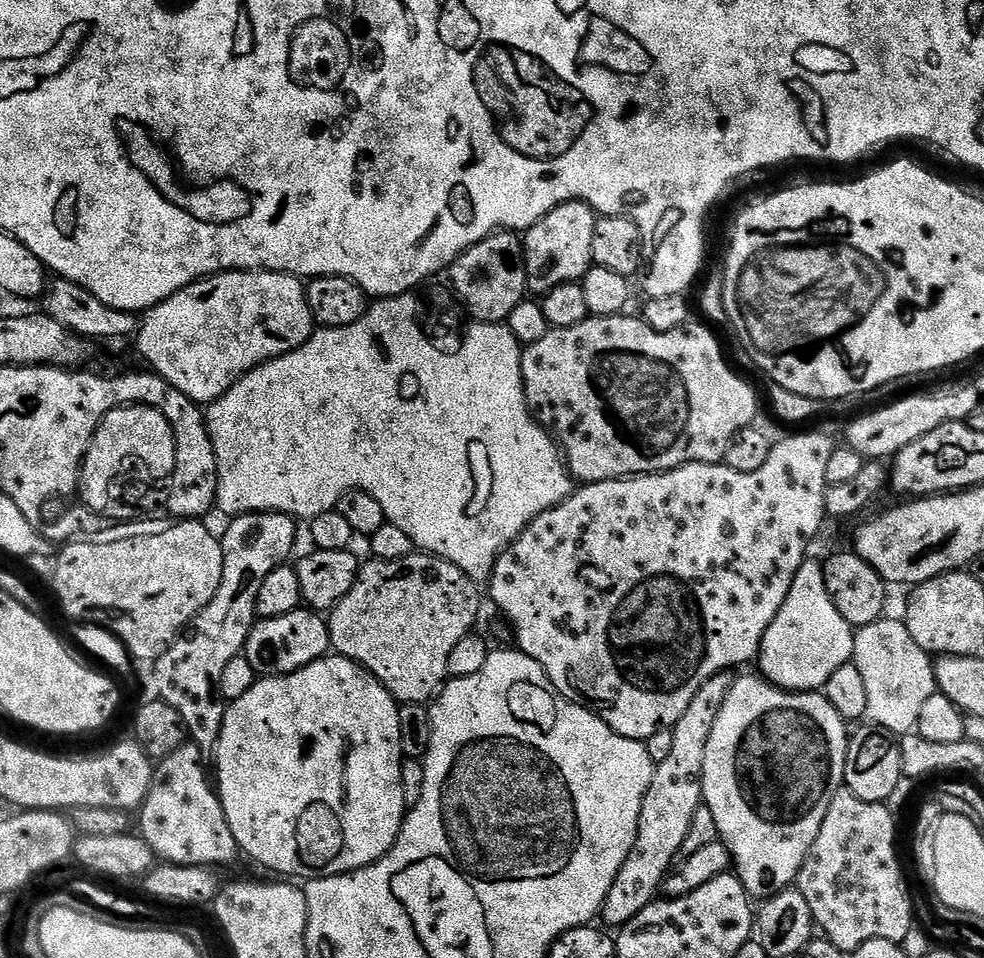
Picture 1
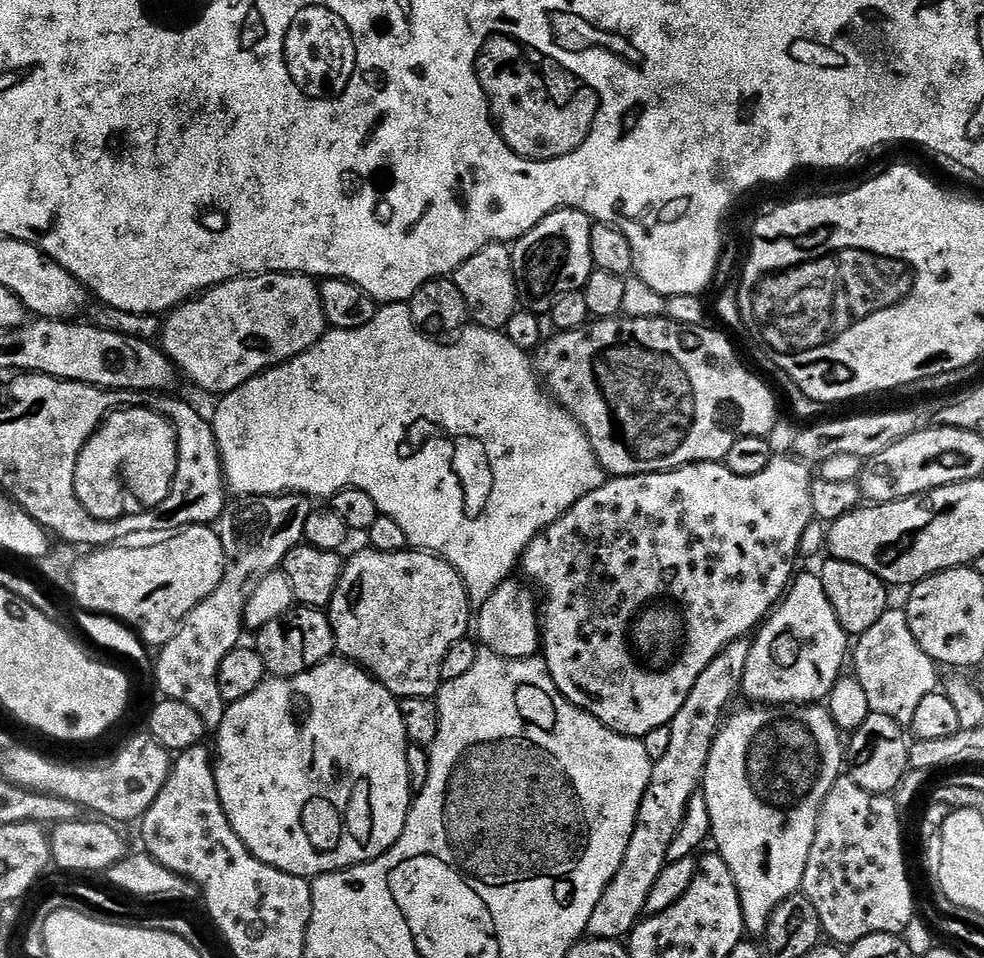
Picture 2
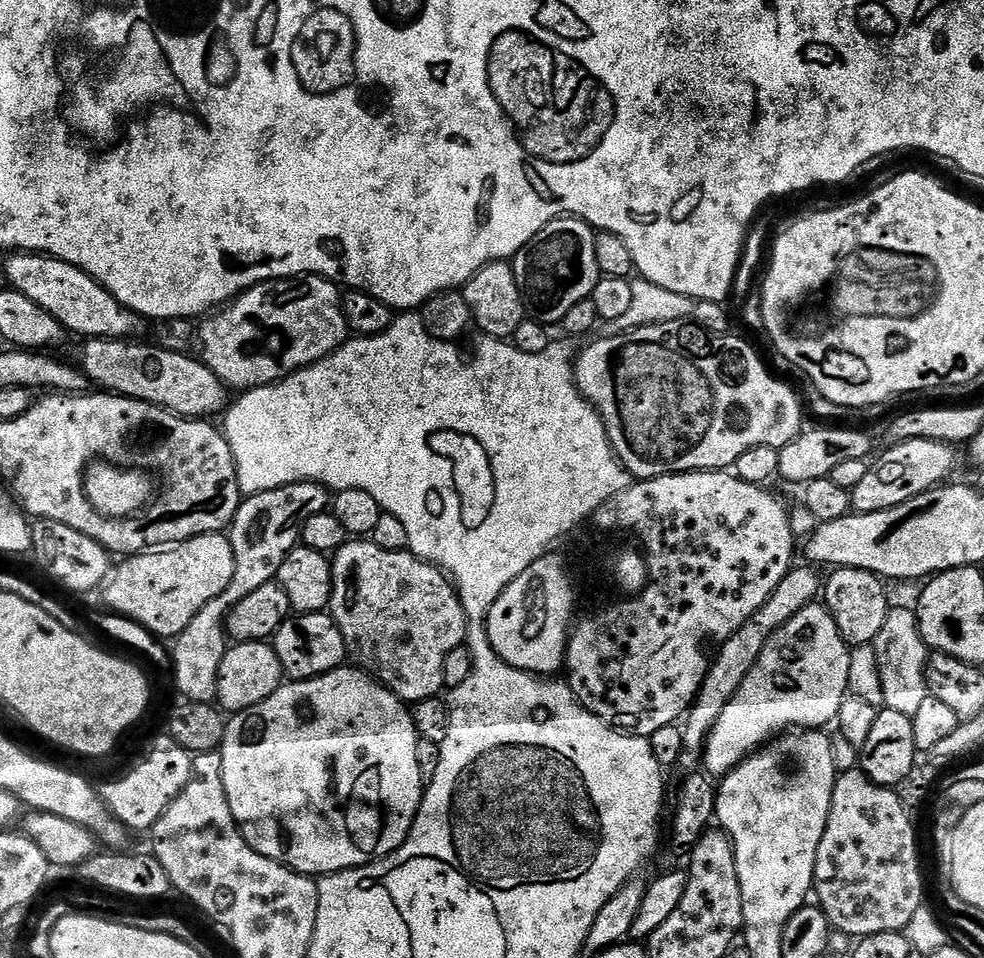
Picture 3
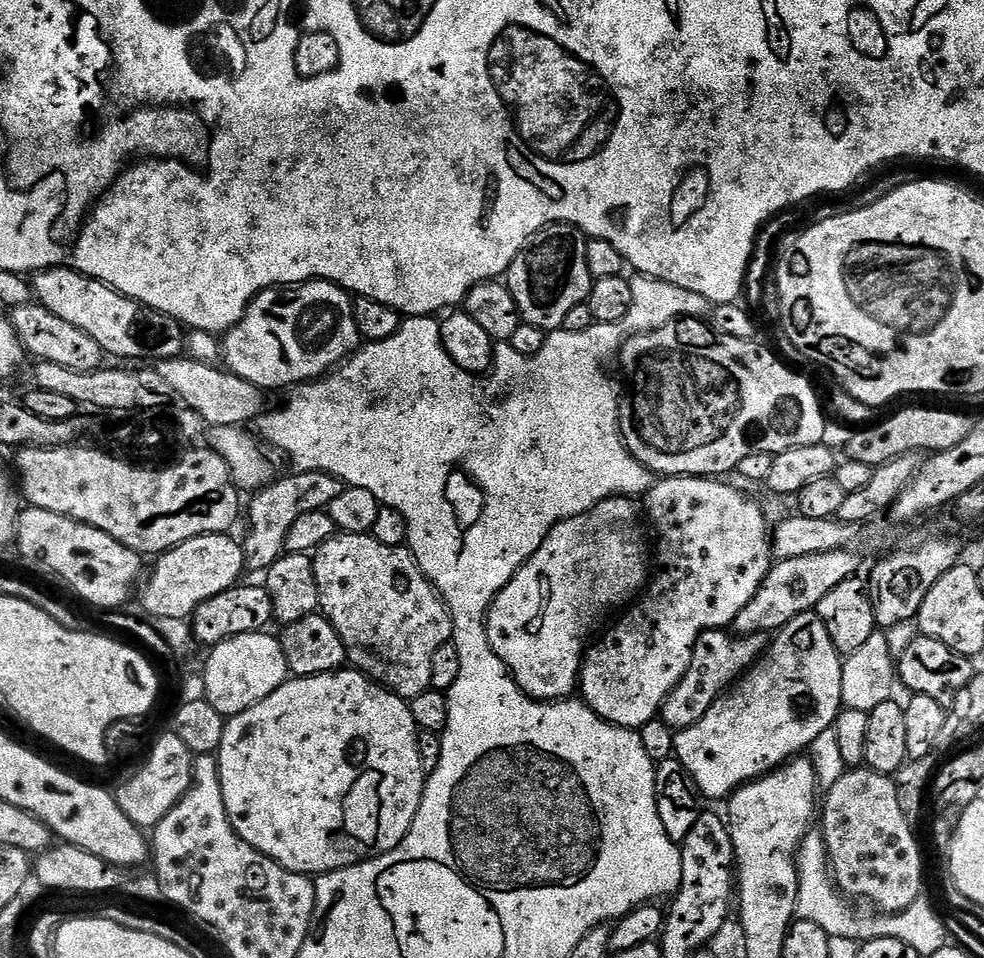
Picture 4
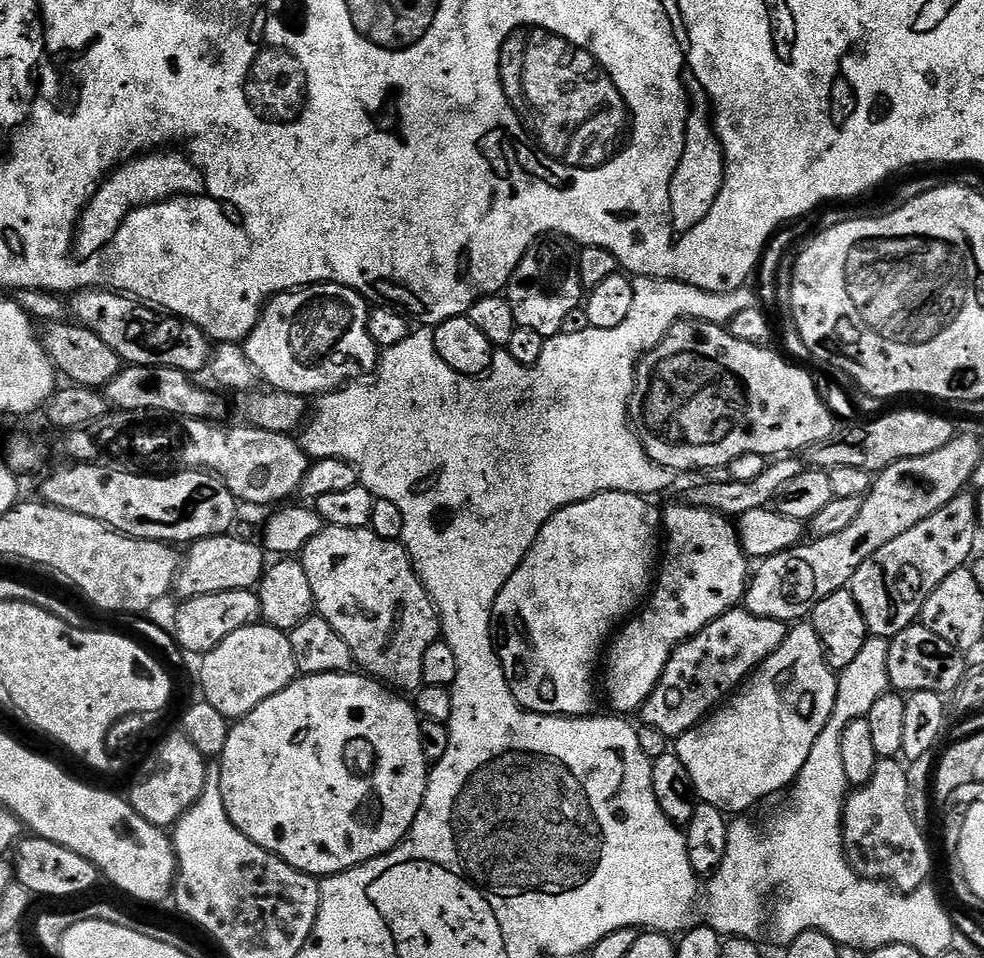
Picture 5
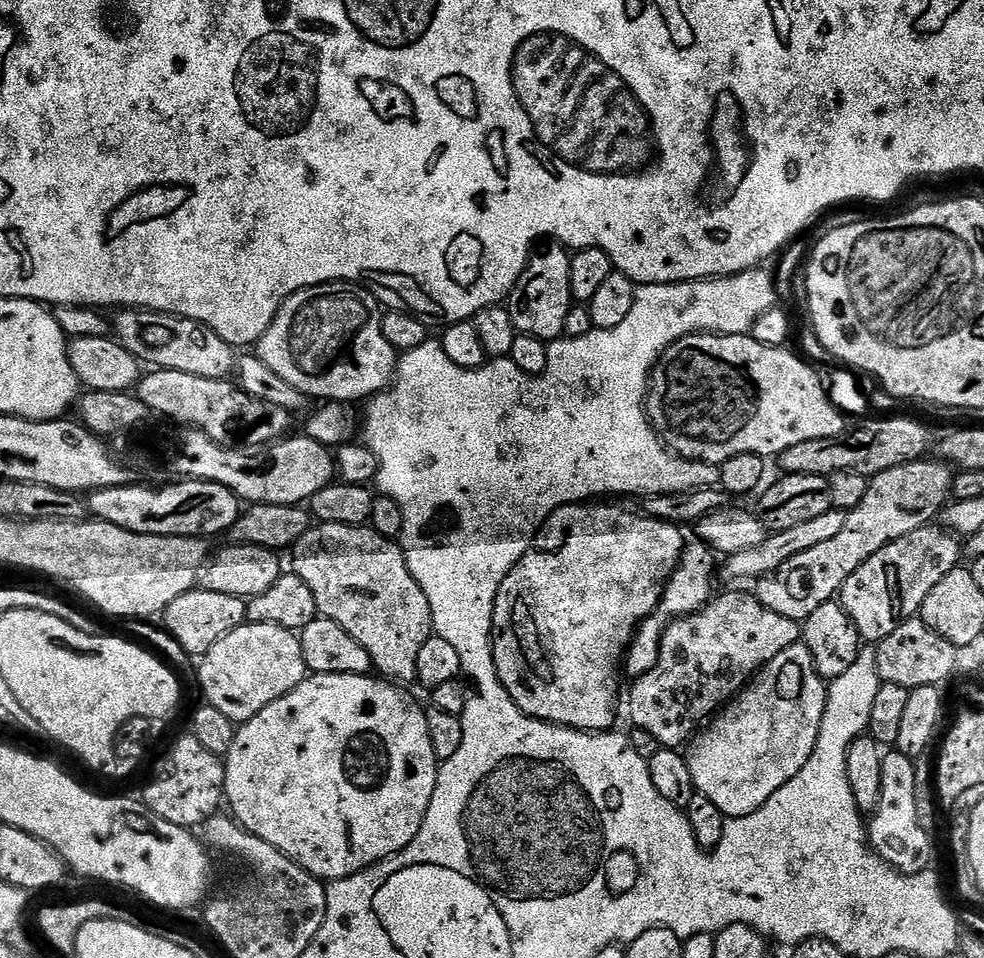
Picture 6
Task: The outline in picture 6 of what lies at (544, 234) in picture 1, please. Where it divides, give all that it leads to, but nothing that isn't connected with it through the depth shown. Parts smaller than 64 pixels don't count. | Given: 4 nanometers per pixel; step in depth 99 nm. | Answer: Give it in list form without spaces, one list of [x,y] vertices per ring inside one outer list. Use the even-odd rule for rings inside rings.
[[[548,242],[540,247],[529,255],[528,265],[525,266],[524,273],[520,275],[516,285],[512,287],[506,307],[517,333],[551,342],[564,336],[566,314],[570,314],[574,306],[570,290],[572,257],[569,249],[559,242]]]

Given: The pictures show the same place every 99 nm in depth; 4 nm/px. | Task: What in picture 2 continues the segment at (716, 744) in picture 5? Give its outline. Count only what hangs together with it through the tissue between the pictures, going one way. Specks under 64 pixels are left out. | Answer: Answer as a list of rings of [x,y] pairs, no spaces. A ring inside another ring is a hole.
[[[815,571],[802,572],[793,579],[784,599],[760,625],[752,640],[742,692],[760,706],[816,706],[827,701],[845,671],[844,659],[847,661],[850,656],[850,637],[842,630],[834,606],[830,606],[819,575]]]

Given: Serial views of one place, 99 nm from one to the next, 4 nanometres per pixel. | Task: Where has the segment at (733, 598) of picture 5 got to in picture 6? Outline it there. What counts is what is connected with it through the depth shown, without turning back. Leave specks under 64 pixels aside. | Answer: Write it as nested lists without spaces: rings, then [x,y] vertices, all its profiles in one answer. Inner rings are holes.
[[[692,538],[684,545],[684,553],[680,556],[680,561],[676,563],[676,569],[672,571],[672,577],[668,580],[668,585],[664,587],[664,593],[660,599],[660,604],[654,611],[641,622],[636,629],[631,644],[628,645],[626,653],[626,672],[629,677],[635,678],[654,670],[654,662],[658,662],[660,653],[660,643],[662,633],[668,629],[669,624],[675,620],[680,620],[683,616],[694,614],[698,609],[704,607],[709,600],[713,599],[712,592],[712,571],[717,571],[718,560],[711,548],[698,538]]]

